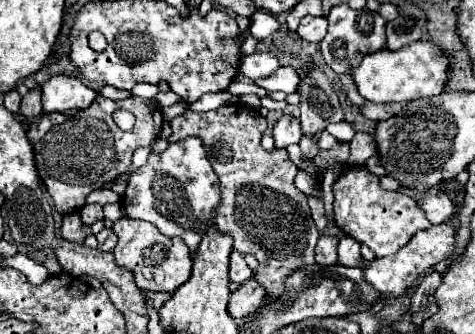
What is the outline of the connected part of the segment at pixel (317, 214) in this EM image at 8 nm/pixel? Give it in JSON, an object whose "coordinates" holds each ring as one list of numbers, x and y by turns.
{"coordinates":[[308,197,308,205,310,205,310,211,312,211,312,219,316,223,316,227,320,231,324,231,328,227,328,219,326,219,326,209,324,209,324,201,322,199,312,199]]}

